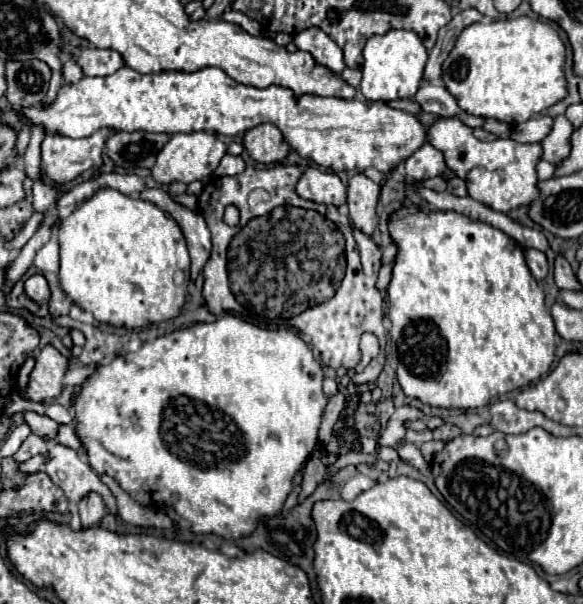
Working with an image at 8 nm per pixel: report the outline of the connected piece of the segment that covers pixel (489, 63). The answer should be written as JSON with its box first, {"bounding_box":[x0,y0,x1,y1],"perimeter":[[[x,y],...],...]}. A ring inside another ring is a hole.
{"bounding_box":[443,19,567,125],"perimeter":[[[539,19],[471,23],[461,31],[443,63],[443,83],[463,111],[517,125],[567,95],[563,63],[563,41],[551,25]]]}

